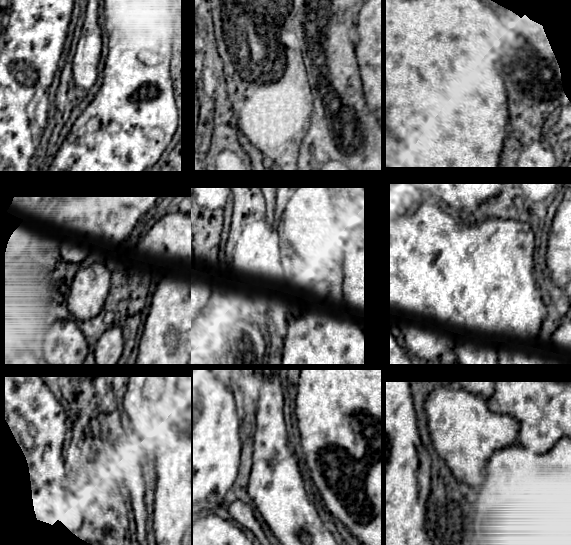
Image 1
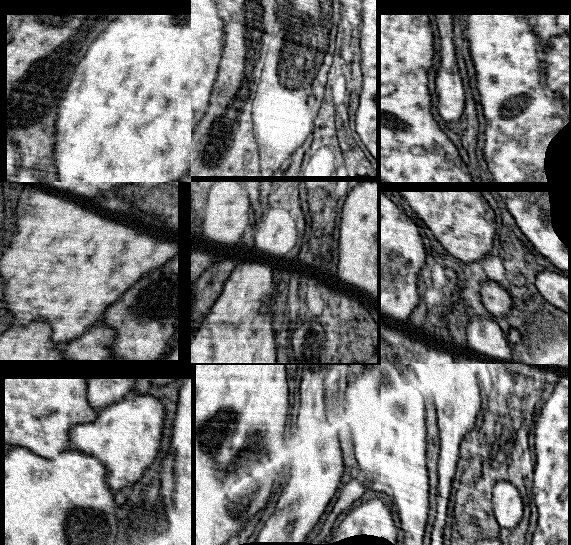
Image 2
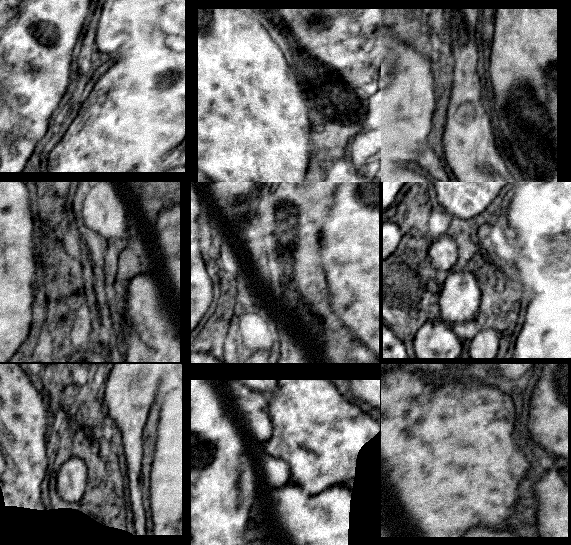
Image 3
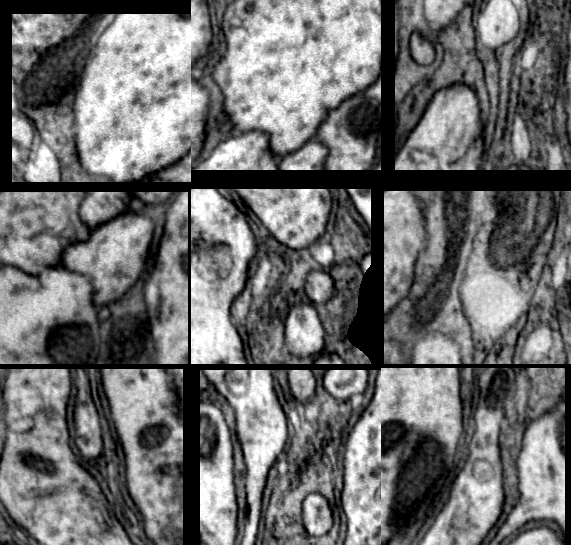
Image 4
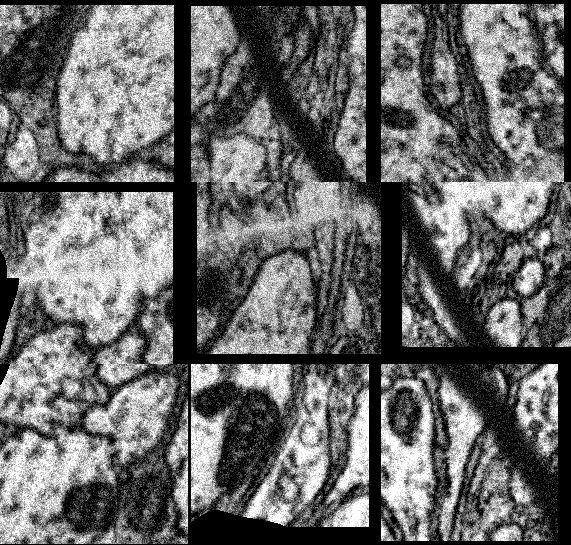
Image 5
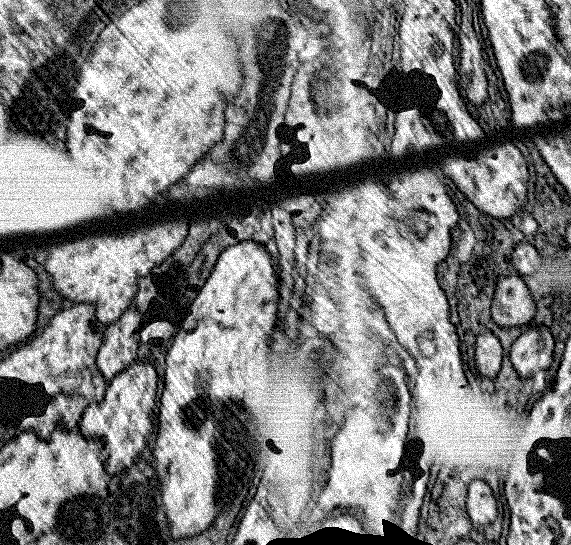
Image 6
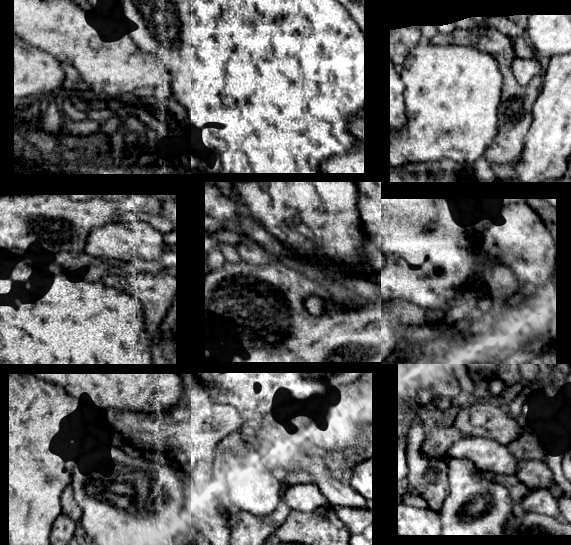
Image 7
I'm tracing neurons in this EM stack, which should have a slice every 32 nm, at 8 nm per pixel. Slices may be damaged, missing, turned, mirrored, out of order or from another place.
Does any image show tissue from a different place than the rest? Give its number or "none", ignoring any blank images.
7

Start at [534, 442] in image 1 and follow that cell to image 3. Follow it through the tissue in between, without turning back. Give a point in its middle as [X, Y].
[324, 441]

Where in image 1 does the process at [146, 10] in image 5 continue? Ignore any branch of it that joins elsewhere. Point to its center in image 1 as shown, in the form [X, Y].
[435, 63]

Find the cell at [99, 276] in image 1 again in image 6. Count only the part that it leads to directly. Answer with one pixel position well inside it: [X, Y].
[513, 306]

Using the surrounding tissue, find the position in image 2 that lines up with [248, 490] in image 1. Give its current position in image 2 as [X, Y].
[344, 470]

